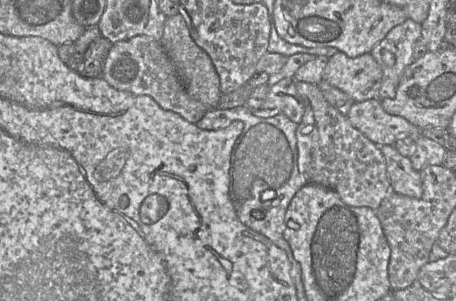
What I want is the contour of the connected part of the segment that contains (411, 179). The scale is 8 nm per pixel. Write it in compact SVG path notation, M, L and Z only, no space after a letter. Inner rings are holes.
M382 145L379 148L385 158L392 191L420 198L423 194L421 175L413 168L410 158L400 154L392 145Z

